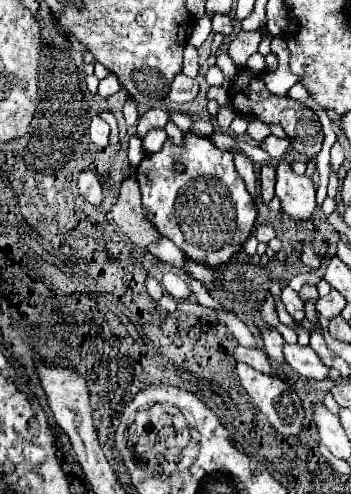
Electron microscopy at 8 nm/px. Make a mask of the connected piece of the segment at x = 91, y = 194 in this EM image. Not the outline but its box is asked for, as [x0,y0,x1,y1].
[77,171,103,205]

